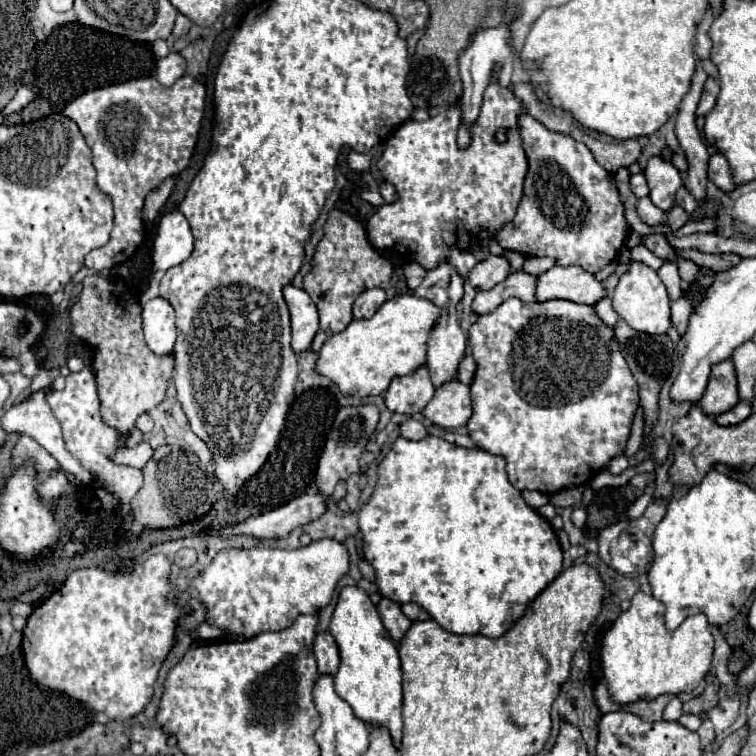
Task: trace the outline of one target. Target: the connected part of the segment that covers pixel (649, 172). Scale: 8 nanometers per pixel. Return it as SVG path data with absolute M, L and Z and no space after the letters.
M652 156L644 168L644 176L650 186L652 202L664 212L668 212L674 206L674 196L678 188L684 186L680 172L670 162L658 156Z

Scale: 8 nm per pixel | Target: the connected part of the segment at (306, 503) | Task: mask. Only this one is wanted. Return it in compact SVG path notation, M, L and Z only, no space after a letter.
M306 492L280 508L274 508L258 516L250 516L248 520L234 526L224 526L222 534L224 536L252 534L258 538L284 538L294 528L318 520L326 512L326 508L328 508L326 498L322 494Z

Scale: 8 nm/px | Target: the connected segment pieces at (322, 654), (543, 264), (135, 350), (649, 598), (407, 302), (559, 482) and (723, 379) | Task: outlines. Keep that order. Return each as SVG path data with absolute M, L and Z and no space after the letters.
M318 632L314 638L314 644L312 644L312 650L314 650L316 662L318 662L318 672L334 676L340 666L340 654L338 654L338 646L336 646L336 640L332 638L332 634Z
M528 256L528 258L524 258L522 272L538 276L538 274L544 274L546 270L550 270L554 264L556 264L556 262L554 262L552 258L534 258L534 256Z
M92 274L82 280L82 294L70 308L70 332L96 348L92 370L102 402L102 420L122 434L128 434L142 412L156 408L164 396L174 370L172 354L154 354L142 334L140 304L116 276Z
M638 592L634 594L630 608L616 618L616 622L610 626L610 630L602 640L602 652L600 652L602 676L608 684L612 702L620 706L626 706L636 700L654 700L660 694L676 696L682 692L692 692L702 682L702 678L710 670L712 650L714 650L714 638L710 634L704 614L688 616L684 620L684 626L678 626L674 632L670 632L664 628L664 604L656 600L652 594Z
M414 294L388 300L372 318L352 320L342 332L332 334L320 348L316 370L330 378L344 396L366 398L388 390L394 376L414 372L426 362L426 340L440 310Z
M508 298L502 302L494 312L478 316L476 324L472 324L468 332L468 346L472 348L472 356L476 360L476 374L470 384L470 398L474 412L470 416L470 422L466 424L470 438L476 446L500 454L506 458L506 472L510 478L510 484L518 490L538 490L542 494L556 494L570 486L588 486L592 478L606 468L606 462L610 458L616 458L618 454L624 454L626 442L630 438L630 426L634 420L634 410L638 408L638 384L618 348L618 340L614 336L614 330L606 326L594 312L592 306L576 304L570 300L548 300L548 302L522 302L518 298Z
M724 360L712 368L710 382L700 400L702 412L706 416L718 416L738 404L736 370L732 360Z

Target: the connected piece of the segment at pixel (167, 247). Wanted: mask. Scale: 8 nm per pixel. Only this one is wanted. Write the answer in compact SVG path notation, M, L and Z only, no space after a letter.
M180 210L162 214L152 234L152 268L168 270L182 264L192 254L194 238L188 220Z

